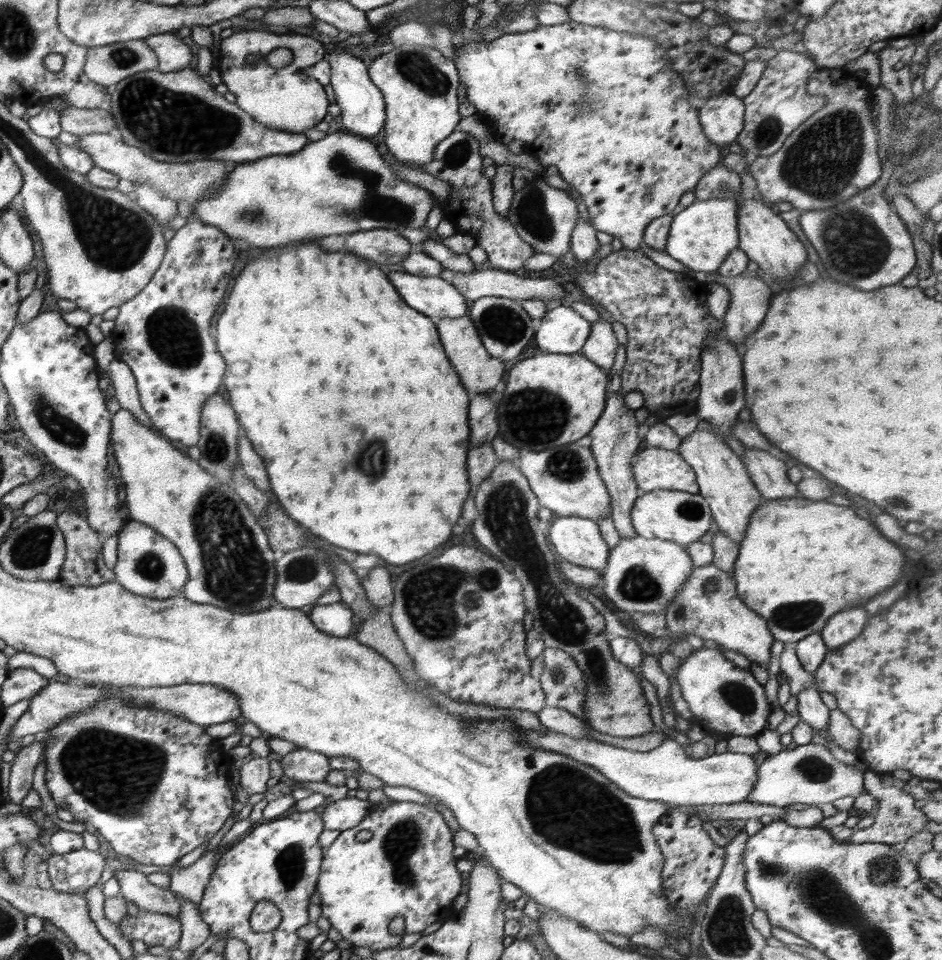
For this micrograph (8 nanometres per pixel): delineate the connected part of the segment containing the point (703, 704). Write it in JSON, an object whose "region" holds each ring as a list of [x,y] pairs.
{"region":[[[707,644],[690,654],[675,671],[682,698],[688,703],[693,722],[700,724],[718,739],[733,736],[756,737],[764,728],[773,712],[767,703],[762,686],[749,669],[738,667],[724,657],[722,649]]]}

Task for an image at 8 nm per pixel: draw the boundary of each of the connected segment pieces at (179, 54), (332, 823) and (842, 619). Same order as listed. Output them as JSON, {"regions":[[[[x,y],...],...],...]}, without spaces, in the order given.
{"regions":[[[[164,33],[146,37],[146,45],[156,53],[158,57],[159,72],[173,72],[188,67],[194,54],[189,45],[176,33]]],[[[344,797],[340,800],[331,799],[329,804],[322,807],[320,813],[326,830],[343,831],[358,825],[375,807],[369,800]]],[[[846,608],[826,620],[819,632],[829,650],[836,650],[854,640],[868,622],[864,608]]]]}

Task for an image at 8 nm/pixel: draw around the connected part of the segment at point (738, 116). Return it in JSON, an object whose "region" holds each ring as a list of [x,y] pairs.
{"region":[[[730,92],[708,99],[698,110],[702,132],[716,146],[733,147],[744,126],[742,98]]]}

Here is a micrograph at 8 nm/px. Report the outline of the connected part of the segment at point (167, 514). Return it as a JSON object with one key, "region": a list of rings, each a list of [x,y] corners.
{"region":[[[120,408],[111,425],[114,457],[121,472],[119,480],[126,489],[125,507],[129,510],[130,520],[151,526],[178,548],[188,572],[188,581],[181,592],[183,597],[196,604],[210,604],[238,614],[262,612],[278,606],[272,595],[276,586],[273,550],[253,512],[232,485],[204,471],[196,461],[177,450],[173,442],[160,437],[136,418],[129,409]]]}

